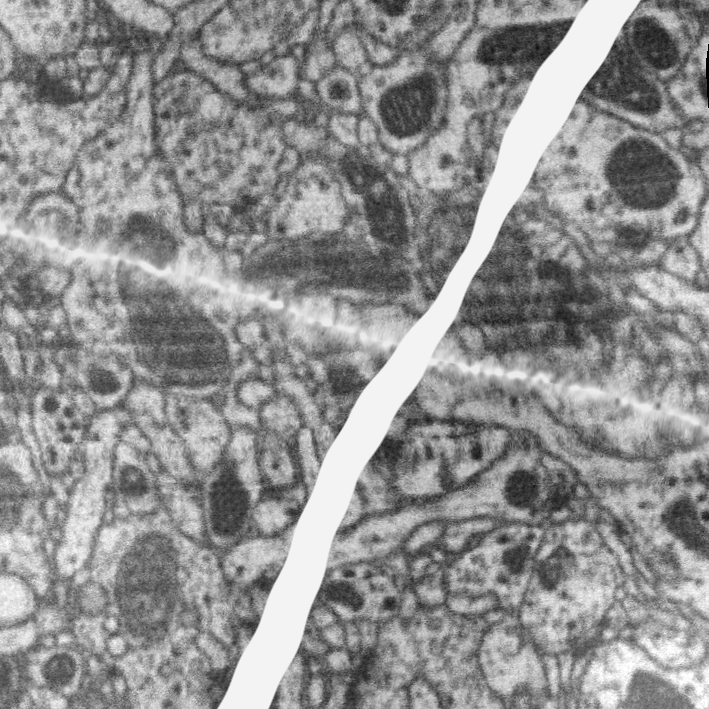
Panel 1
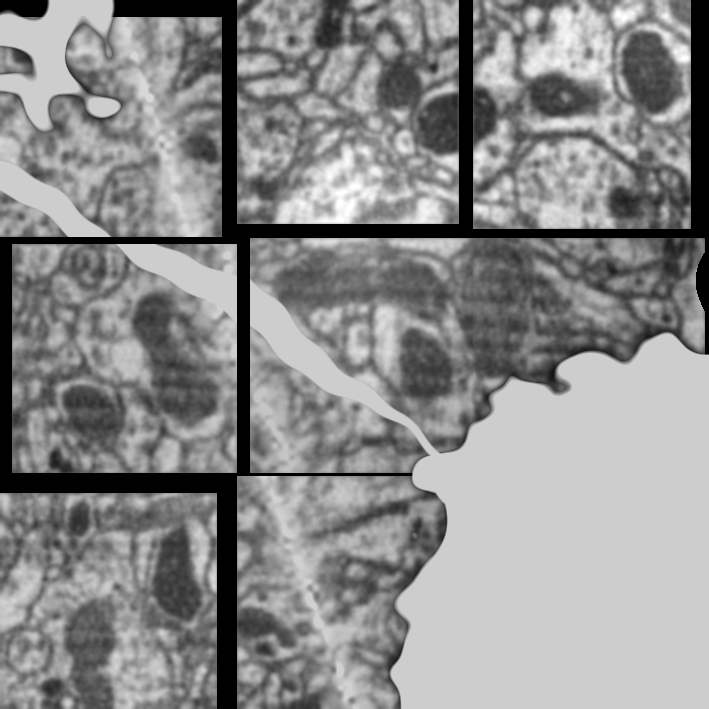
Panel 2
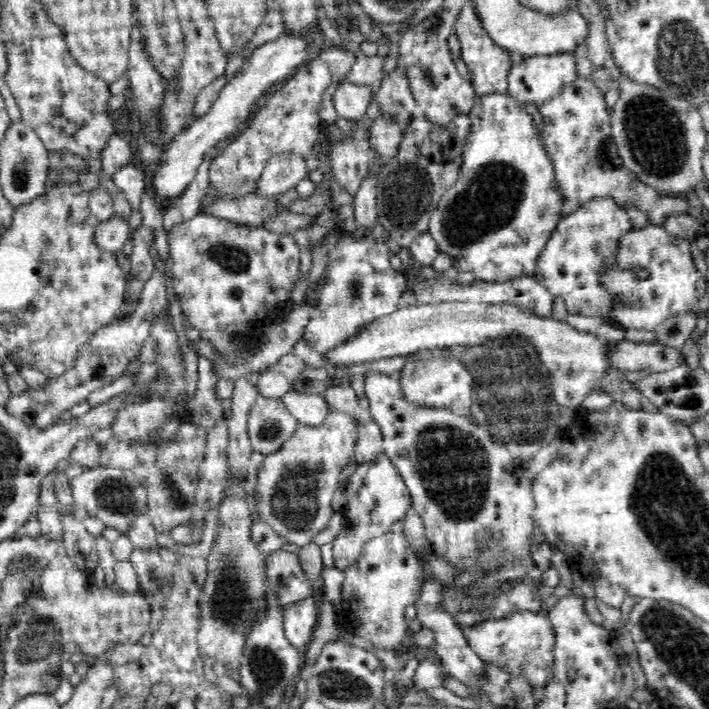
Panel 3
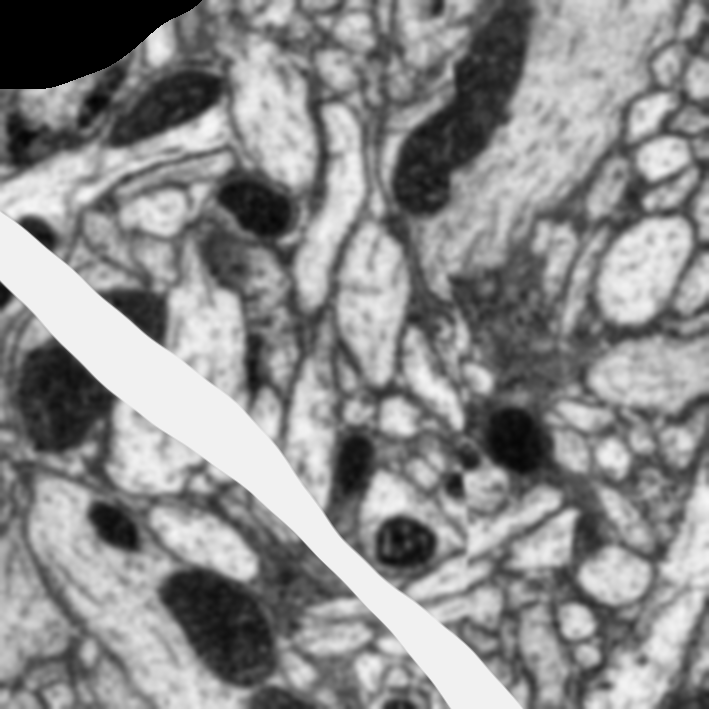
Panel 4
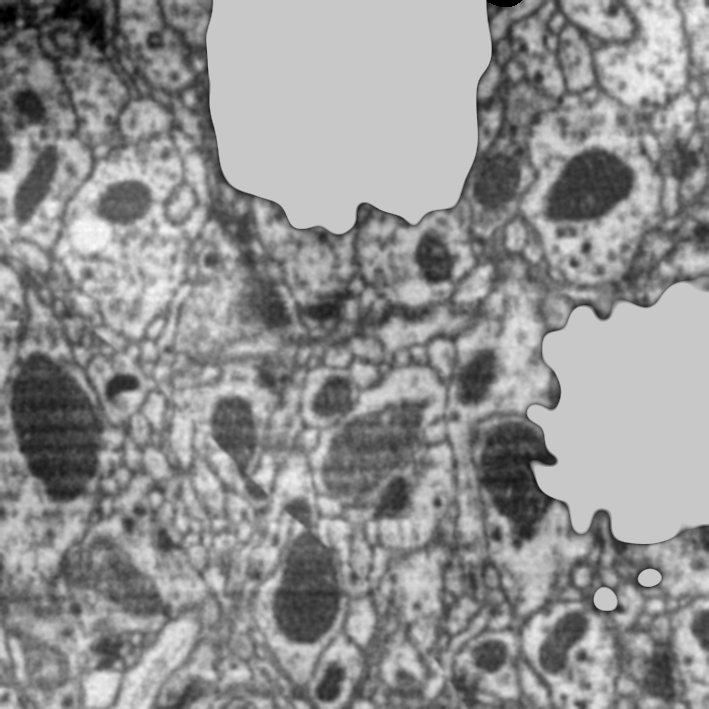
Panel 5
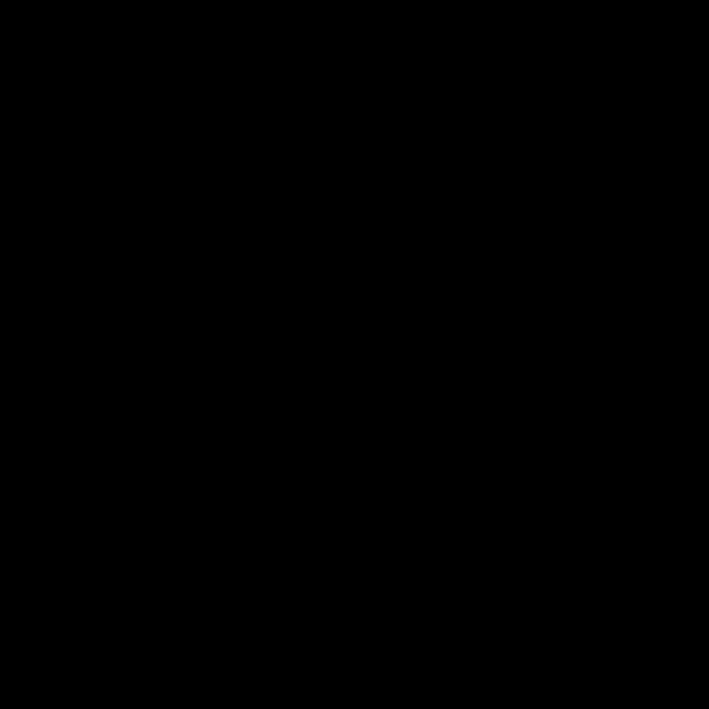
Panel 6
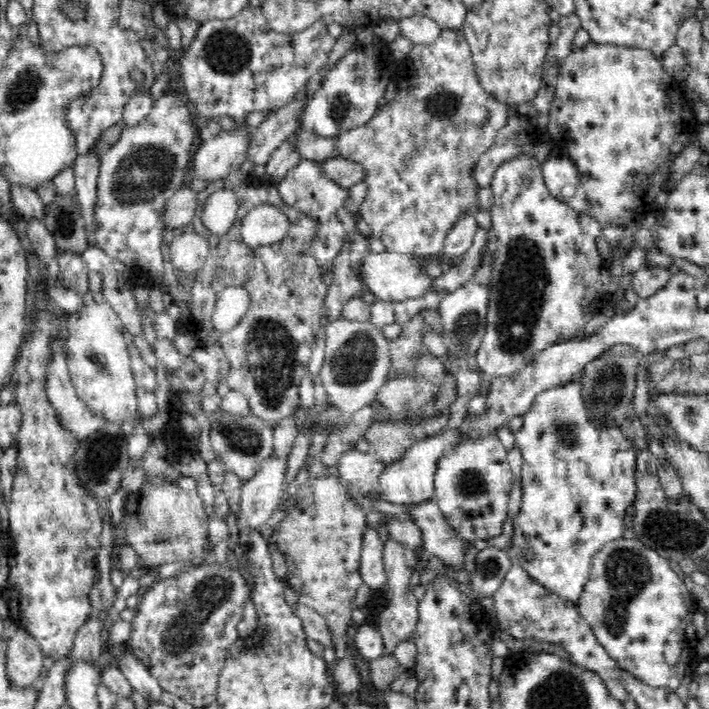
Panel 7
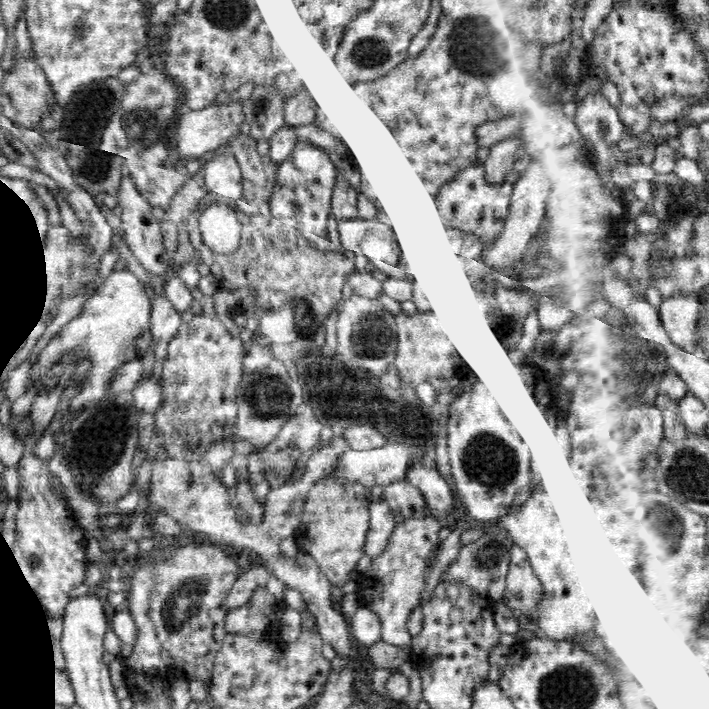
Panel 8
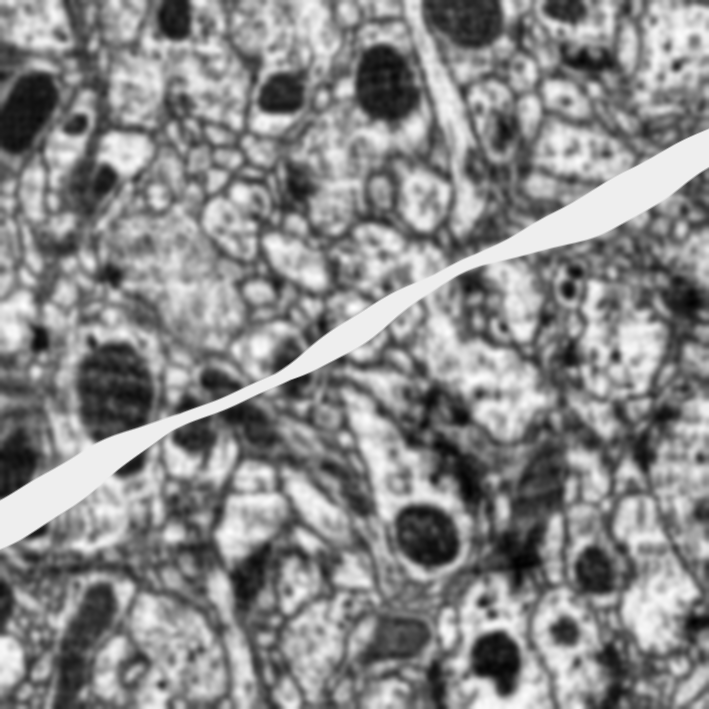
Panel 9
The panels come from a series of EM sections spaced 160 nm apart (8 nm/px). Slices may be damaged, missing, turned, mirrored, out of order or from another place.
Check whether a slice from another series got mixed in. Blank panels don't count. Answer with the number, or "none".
4

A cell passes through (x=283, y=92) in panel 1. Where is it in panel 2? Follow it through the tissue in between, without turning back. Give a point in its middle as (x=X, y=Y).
(x=280, y=84)

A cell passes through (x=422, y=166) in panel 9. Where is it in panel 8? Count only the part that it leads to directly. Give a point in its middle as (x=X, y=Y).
(x=503, y=156)

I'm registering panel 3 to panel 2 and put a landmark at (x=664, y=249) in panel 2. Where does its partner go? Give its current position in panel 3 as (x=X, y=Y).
(x=683, y=293)

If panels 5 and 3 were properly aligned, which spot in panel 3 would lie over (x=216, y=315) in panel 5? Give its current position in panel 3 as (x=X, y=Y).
(x=141, y=358)

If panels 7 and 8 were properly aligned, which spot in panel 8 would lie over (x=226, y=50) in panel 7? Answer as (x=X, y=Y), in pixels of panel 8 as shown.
(x=233, y=8)

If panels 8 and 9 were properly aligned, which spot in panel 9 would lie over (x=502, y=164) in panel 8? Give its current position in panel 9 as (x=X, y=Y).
(x=420, y=222)

